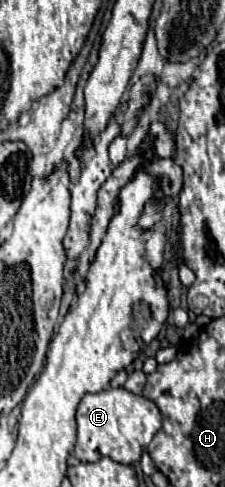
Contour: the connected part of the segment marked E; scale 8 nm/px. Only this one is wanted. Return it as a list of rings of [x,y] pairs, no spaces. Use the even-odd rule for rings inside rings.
[[[105,389],[99,393],[87,393],[77,407],[77,443],[75,457],[83,463],[93,463],[103,457],[111,457],[117,463],[133,465],[141,459],[141,453],[151,443],[153,435],[161,429],[161,413],[157,405],[127,389]]]

